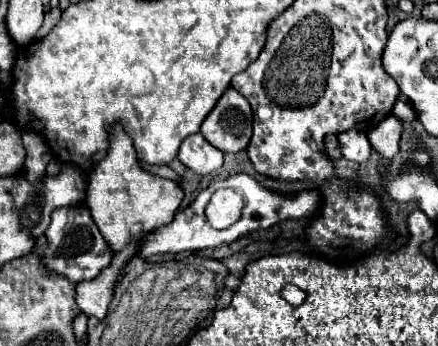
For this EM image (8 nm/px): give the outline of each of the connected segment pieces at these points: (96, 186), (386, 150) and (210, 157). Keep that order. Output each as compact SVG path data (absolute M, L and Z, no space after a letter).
M116 125L108 155L92 169L86 189L86 207L90 209L92 219L96 219L100 233L104 235L104 239L108 239L108 245L112 247L112 263L104 271L100 271L98 279L76 285L76 303L86 317L96 317L100 321L106 317L108 305L114 297L114 285L118 279L124 277L128 261L138 255L140 239L156 231L156 227L168 225L174 219L182 197L184 193L180 185L140 169L132 139L122 129L122 125Z
M388 115L376 129L368 133L372 149L382 153L382 157L386 159L394 159L400 153L400 147L398 147L400 131L402 131L402 123L396 117Z
M196 133L196 135L190 135L188 139L184 139L184 143L180 145L180 151L178 151L178 159L188 169L192 169L196 175L208 175L222 167L224 153L218 151L216 147L212 147L210 143L206 143L202 133Z

